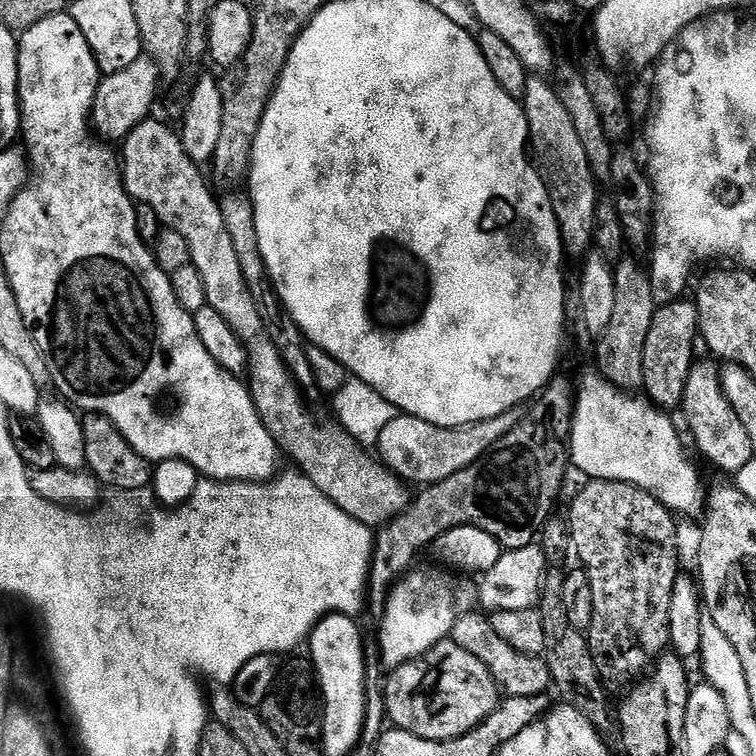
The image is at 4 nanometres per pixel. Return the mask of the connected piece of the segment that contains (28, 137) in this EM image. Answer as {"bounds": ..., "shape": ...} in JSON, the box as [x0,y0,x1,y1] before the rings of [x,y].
{"bounds":[16,14,102,161],"shape":[[[70,14],[47,16],[42,18],[42,22],[19,33],[16,61],[22,140],[40,152],[48,151],[53,161],[60,156],[68,156],[68,152],[72,152],[72,140],[76,140],[76,136],[84,136],[84,116],[93,119],[102,79],[90,42],[86,42],[86,34],[82,34],[78,22],[74,22]]]}

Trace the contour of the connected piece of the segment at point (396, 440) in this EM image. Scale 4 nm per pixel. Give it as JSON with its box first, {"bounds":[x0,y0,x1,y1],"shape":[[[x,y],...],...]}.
{"bounds":[378,411,518,486],"shape":[[[515,411],[504,412],[498,418],[468,424],[464,428],[443,428],[434,426],[422,418],[397,414],[381,432],[378,443],[383,463],[397,477],[413,480],[419,486],[441,484],[446,478],[466,470],[473,462],[481,459],[499,442],[507,432],[515,428],[518,416]]]}

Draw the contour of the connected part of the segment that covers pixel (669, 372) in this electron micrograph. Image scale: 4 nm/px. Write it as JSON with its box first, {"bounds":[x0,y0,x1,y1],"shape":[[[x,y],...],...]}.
{"bounds":[644,298,701,408],"shape":[[[676,298],[671,302],[661,303],[655,309],[644,348],[644,384],[648,387],[648,394],[659,405],[668,408],[679,405],[684,397],[684,385],[687,382],[689,368],[694,362],[692,343],[698,340],[701,309],[695,308],[690,301],[684,299]]]}

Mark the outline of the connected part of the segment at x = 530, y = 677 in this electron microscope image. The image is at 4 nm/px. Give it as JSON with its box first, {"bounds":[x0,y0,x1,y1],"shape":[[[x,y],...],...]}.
{"bounds":[454,610,552,699],"shape":[[[473,610],[460,616],[456,623],[454,639],[462,650],[473,654],[491,672],[497,685],[508,695],[514,697],[526,697],[531,699],[534,696],[541,696],[546,692],[546,688],[551,687],[552,679],[547,661],[541,657],[534,657],[522,654],[514,650],[512,646],[502,639],[493,628],[491,619],[485,614],[478,614]]]}

